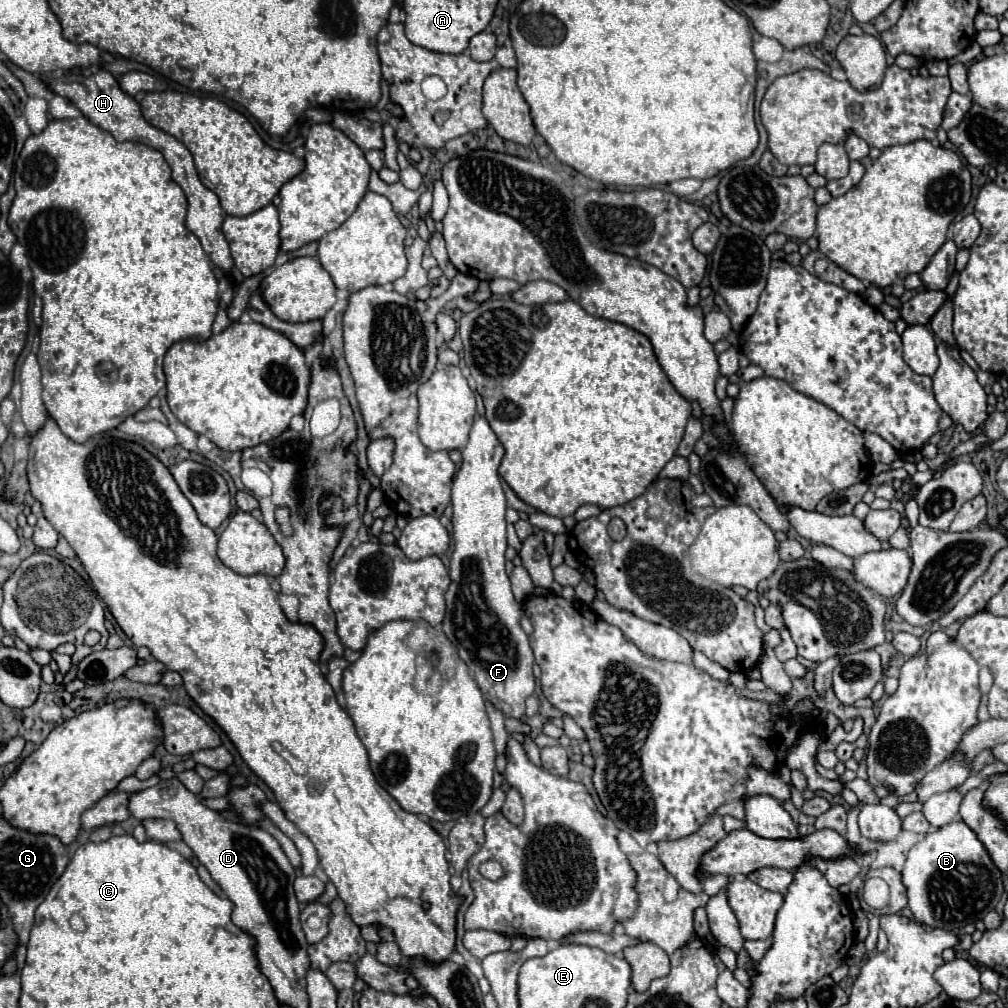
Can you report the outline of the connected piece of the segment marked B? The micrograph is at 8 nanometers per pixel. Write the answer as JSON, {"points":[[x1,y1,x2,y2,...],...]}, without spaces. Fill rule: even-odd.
{"points":[[964,820,950,822,912,846,902,868,902,882,908,890,908,908,914,918,920,924,948,932,982,920,1004,894,1004,874]]}

